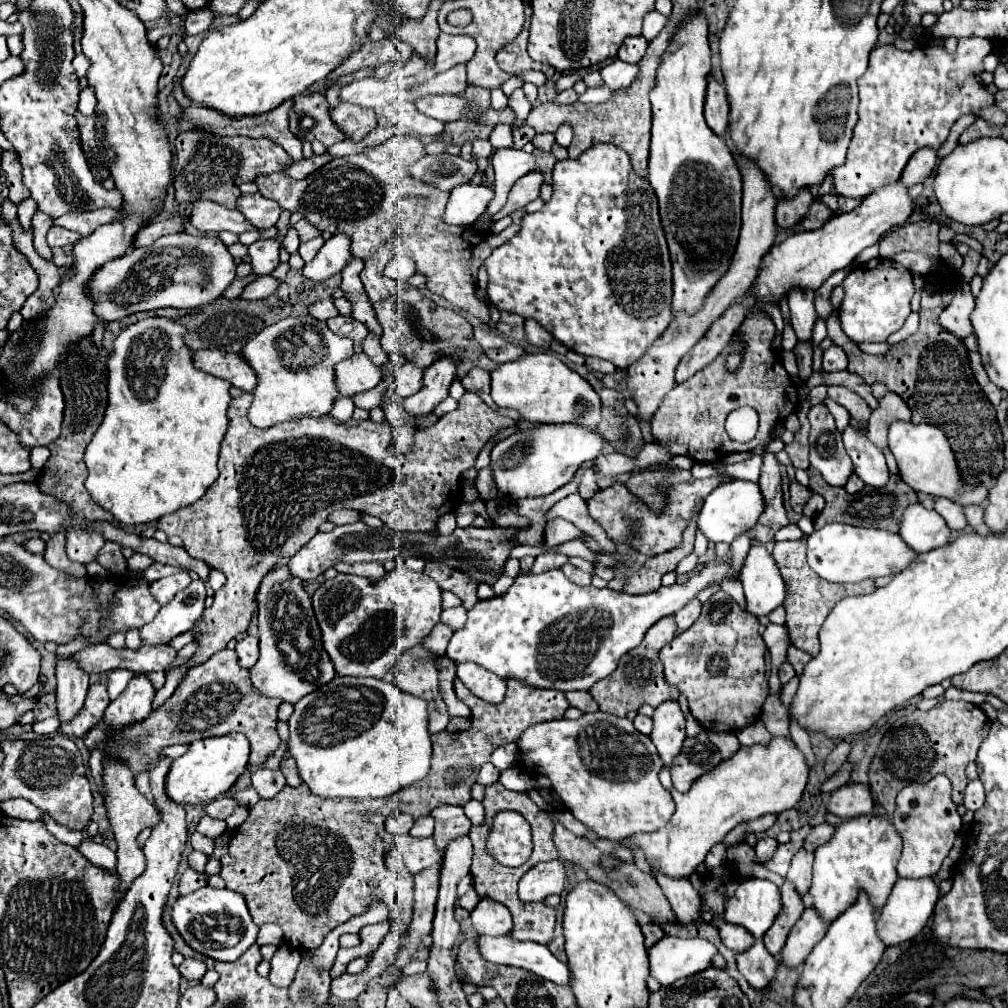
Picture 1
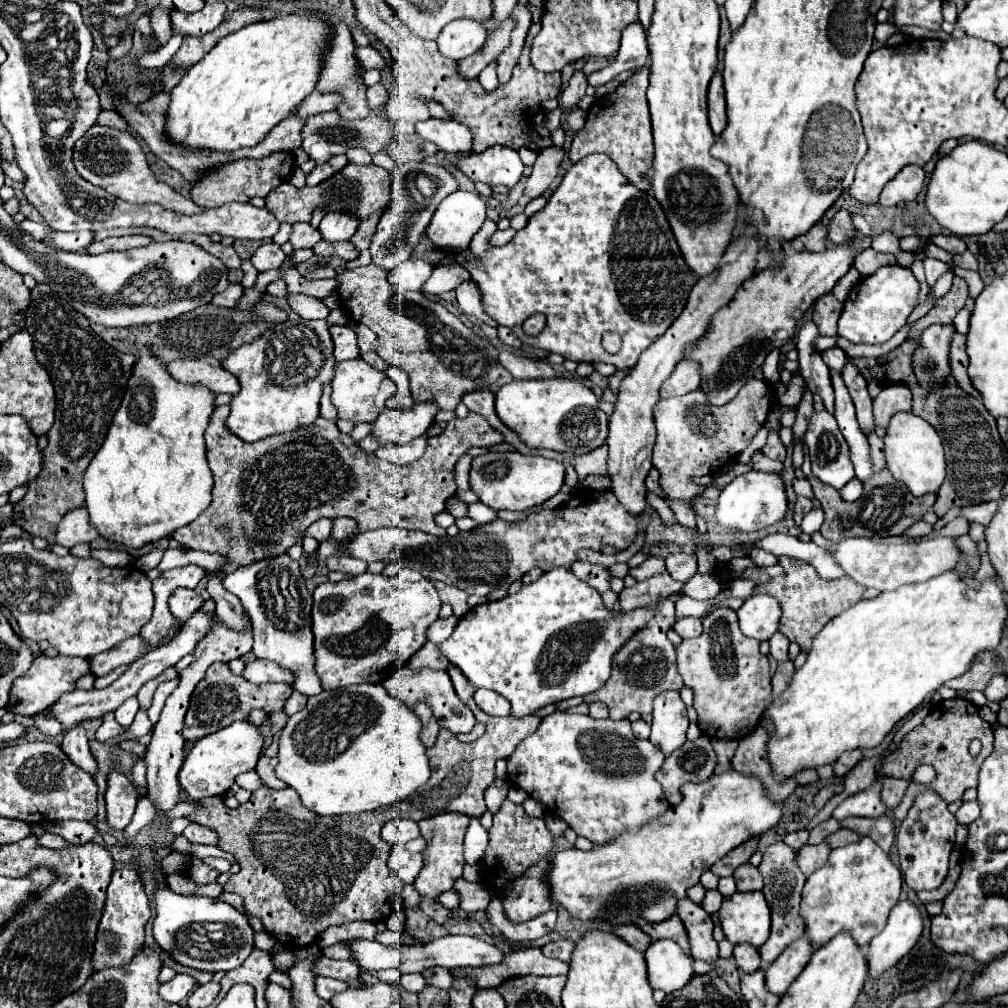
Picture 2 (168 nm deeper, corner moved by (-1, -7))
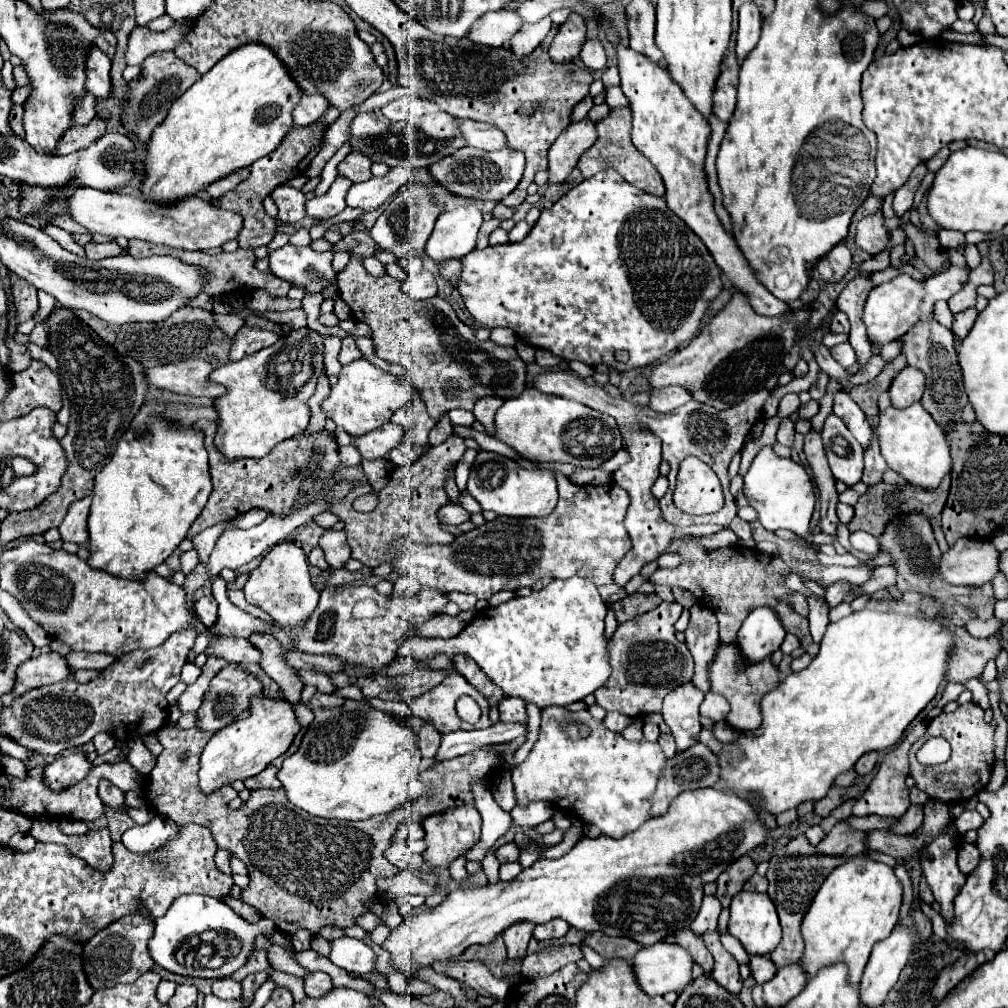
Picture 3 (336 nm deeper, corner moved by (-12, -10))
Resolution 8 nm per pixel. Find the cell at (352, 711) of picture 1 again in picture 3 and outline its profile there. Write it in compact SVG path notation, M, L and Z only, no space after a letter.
M364 698L346 700L336 708L314 708L314 722L308 726L300 748L288 756L278 772L288 800L312 816L336 818L336 820L368 820L378 814L388 814L402 804L424 796L432 782L420 780L420 750L416 734L408 724L400 724L390 712L374 708Z

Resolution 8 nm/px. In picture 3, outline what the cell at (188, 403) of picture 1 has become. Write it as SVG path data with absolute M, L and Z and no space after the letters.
M146 400L140 408L140 412L134 416L132 424L128 426L128 430L124 432L124 436L120 438L120 444L116 448L116 452L110 456L108 464L96 474L94 480L94 498L92 498L92 506L90 506L90 516L88 516L88 534L90 534L90 560L88 564L92 568L100 568L104 572L112 572L114 576L122 576L122 578L142 578L148 570L152 570L156 564L162 564L172 552L174 548L186 538L192 522L200 516L200 512L204 510L210 494L212 494L212 478L208 472L208 452L204 448L204 432L196 432L196 428L176 428L176 424L164 424L164 420L160 420L160 408L164 408L164 404L170 404L170 400Z

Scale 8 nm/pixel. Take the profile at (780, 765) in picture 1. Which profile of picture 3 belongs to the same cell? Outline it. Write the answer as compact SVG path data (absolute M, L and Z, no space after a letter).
M716 788L688 790L672 800L670 810L664 816L644 822L636 832L618 840L608 836L580 838L576 846L558 860L538 860L532 868L526 868L510 882L496 882L494 886L474 886L454 890L436 910L408 916L398 930L390 932L384 948L390 950L394 966L404 972L406 978L416 978L416 970L434 960L444 962L456 958L464 948L472 944L492 942L504 928L514 922L530 920L544 924L554 918L566 920L570 926L584 932L604 932L608 936L628 936L642 946L664 940L668 934L688 928L696 918L702 902L702 888L706 882L714 882L734 860L754 850L766 840L768 826L760 820L756 808L732 792Z

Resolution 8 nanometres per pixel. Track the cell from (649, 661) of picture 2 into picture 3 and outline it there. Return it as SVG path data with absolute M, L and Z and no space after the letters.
M662 602L658 608L644 612L620 624L608 642L612 674L608 682L594 692L596 704L630 718L662 710L662 700L674 688L692 680L694 660L686 644L674 634L674 622L680 618L682 606Z

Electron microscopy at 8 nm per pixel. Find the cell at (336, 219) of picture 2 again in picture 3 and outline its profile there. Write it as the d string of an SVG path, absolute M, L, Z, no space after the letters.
M390 168L390 172L384 178L370 178L362 184L352 184L352 188L346 194L346 204L350 208L360 208L364 214L376 210L382 202L386 202L390 196L398 192L408 180L412 178L412 172L408 168Z

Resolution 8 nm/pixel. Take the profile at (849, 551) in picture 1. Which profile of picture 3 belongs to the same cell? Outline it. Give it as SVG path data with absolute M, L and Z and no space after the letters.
M964 538L942 554L938 574L950 584L980 586L992 582L998 572L998 556L988 540Z

